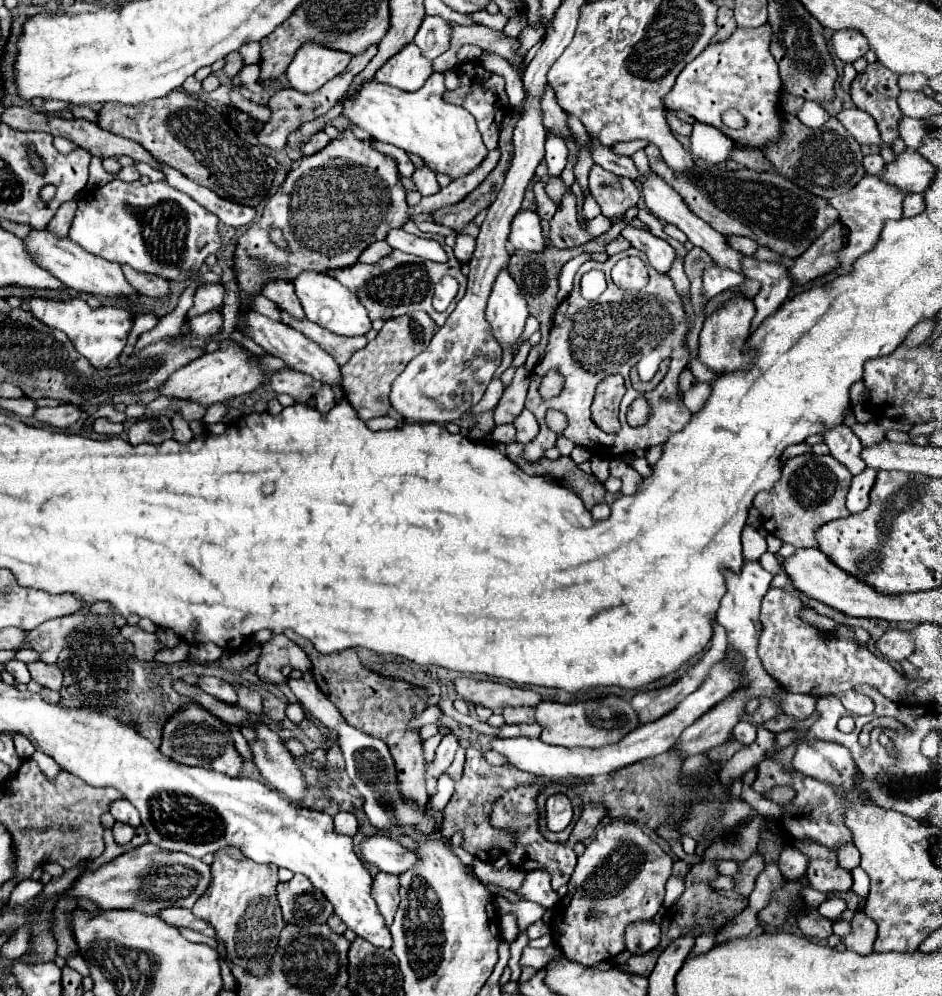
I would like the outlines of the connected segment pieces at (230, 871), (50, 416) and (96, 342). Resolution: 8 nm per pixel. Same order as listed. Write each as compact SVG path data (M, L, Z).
M222 848L214 854L212 882L192 908L198 918L206 920L216 930L216 938L226 946L228 960L254 976L264 976L270 970L280 932L286 926L276 900L276 884L278 866L256 864L240 850Z
M60 404L56 408L38 408L34 412L34 418L40 422L46 422L56 428L68 428L74 426L82 416L82 410L72 404Z
M32 296L32 298L26 298L24 304L34 314L36 320L40 320L46 326L52 326L52 328L66 332L70 342L76 346L76 350L84 358L88 358L90 366L94 366L98 370L106 368L116 356L120 356L122 348L126 346L126 336L132 328L132 314L128 310L116 308L116 306L90 308L82 298L54 300L54 298Z

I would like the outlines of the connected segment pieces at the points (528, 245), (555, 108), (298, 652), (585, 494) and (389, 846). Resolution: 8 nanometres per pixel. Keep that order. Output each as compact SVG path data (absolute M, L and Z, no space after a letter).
M522 208L510 224L510 236L508 242L518 248L518 250L526 250L526 252L538 252L542 250L546 244L542 240L542 228L540 228L540 218L536 212Z
M550 86L546 88L546 98L542 100L542 108L544 108L546 128L548 128L548 130L556 130L556 132L562 134L564 138L570 136L568 122L566 122L566 114L564 114L564 110L558 106L558 102L556 102L556 98L554 98L554 90L552 90Z
M274 634L272 640L262 646L262 654L256 664L256 676L264 684L282 686L288 682L282 674L282 666L289 666L301 672L310 671L312 668L308 656L301 647L288 640L284 634Z
M512 442L506 446L506 456L512 462L516 462L522 470L526 470L526 474L538 474L538 476L550 474L562 486L572 488L582 498L588 510L596 506L598 502L604 502L604 496L606 496L604 484L598 482L594 474L584 472L570 456L560 456L558 460L542 458L538 464L528 464L526 460L522 460L522 444L518 442Z
M366 836L360 844L360 856L366 864L388 874L402 874L414 864L414 854L410 854L398 842L390 842L386 836Z

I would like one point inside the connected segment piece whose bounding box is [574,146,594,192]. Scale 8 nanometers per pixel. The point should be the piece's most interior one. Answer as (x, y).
(585, 163)

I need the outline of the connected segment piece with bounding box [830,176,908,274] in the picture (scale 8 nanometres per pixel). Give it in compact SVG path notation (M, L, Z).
M864 176L854 188L850 188L846 194L834 196L830 204L840 212L840 220L848 230L848 244L840 254L840 270L838 274L850 272L852 262L860 258L864 252L872 250L876 240L880 238L882 232L882 222L886 220L900 220L902 218L902 202L908 196L908 192L898 190L896 186L882 182L880 176Z

